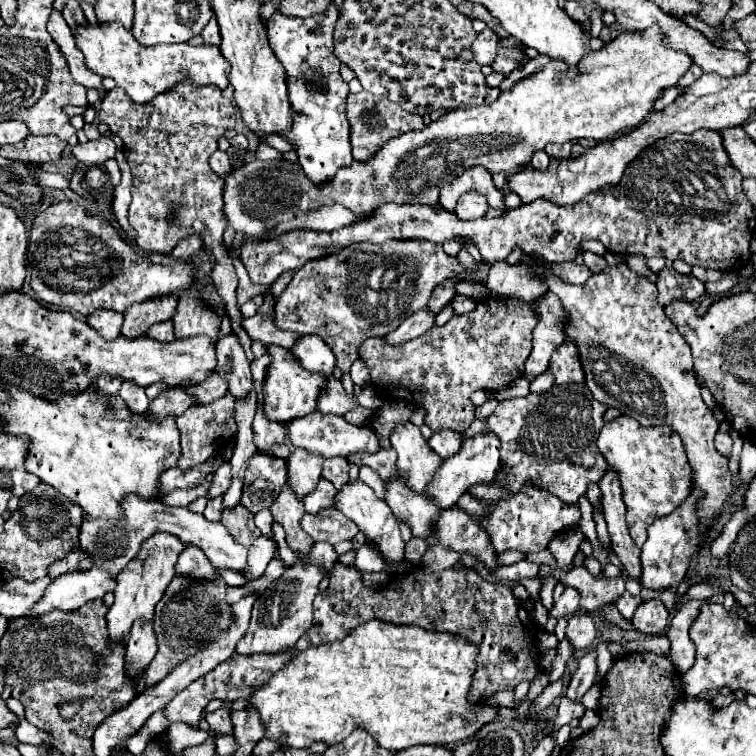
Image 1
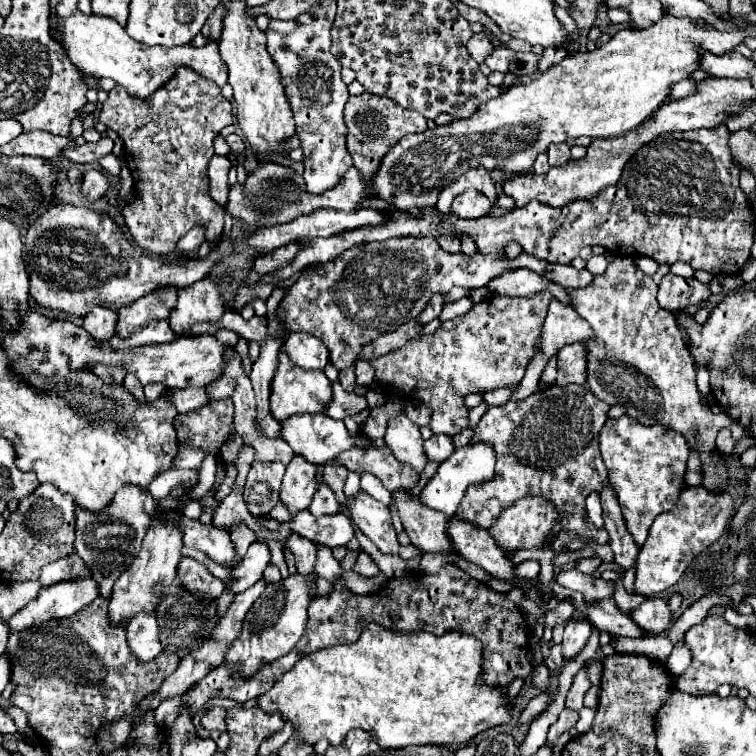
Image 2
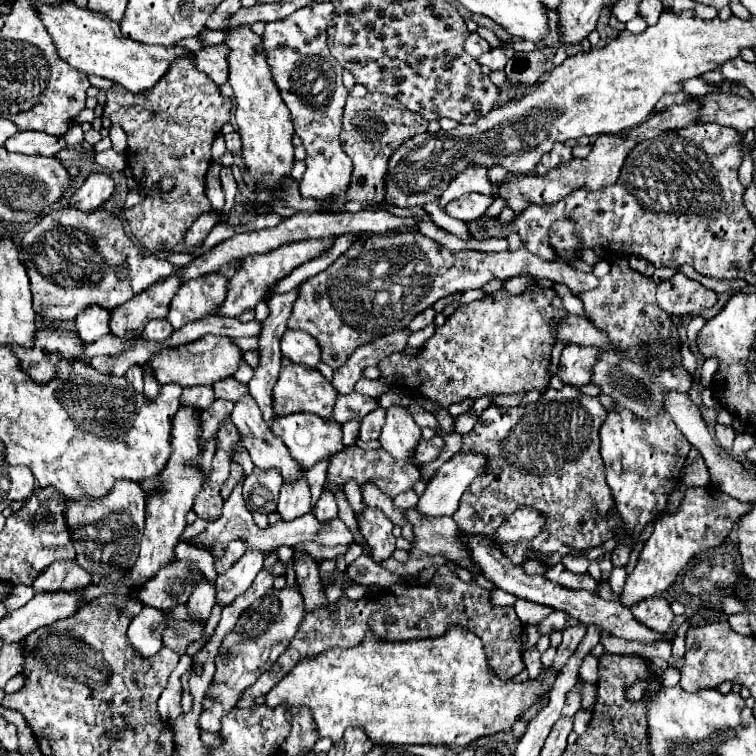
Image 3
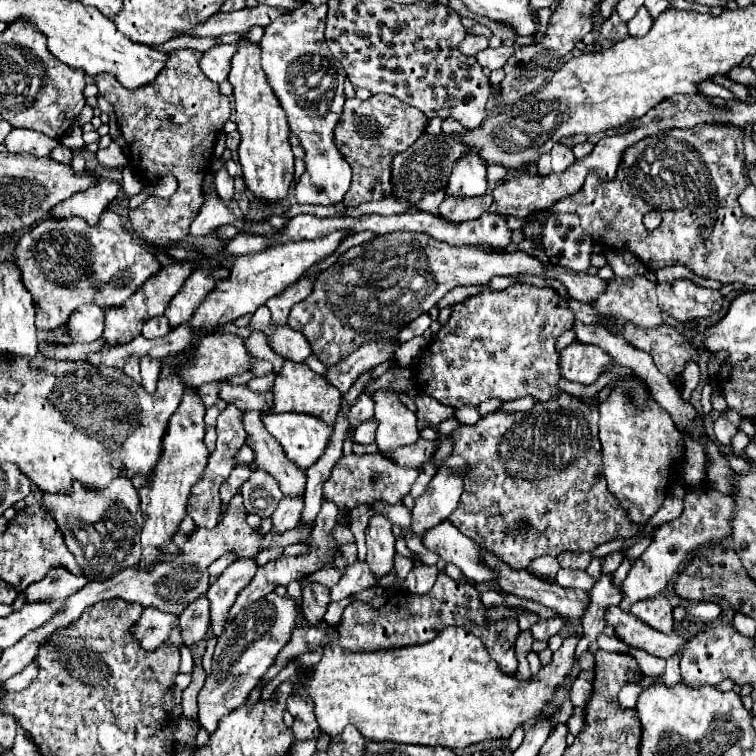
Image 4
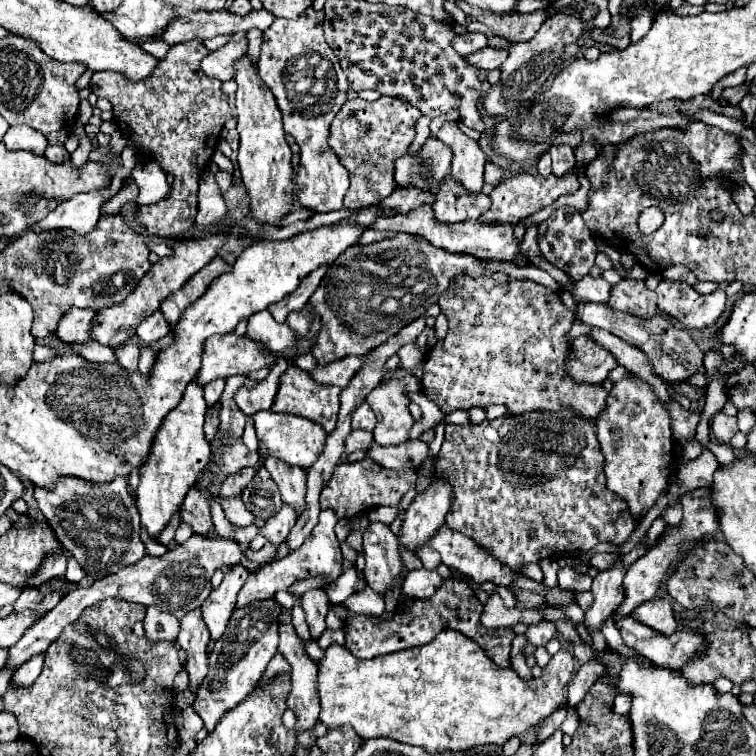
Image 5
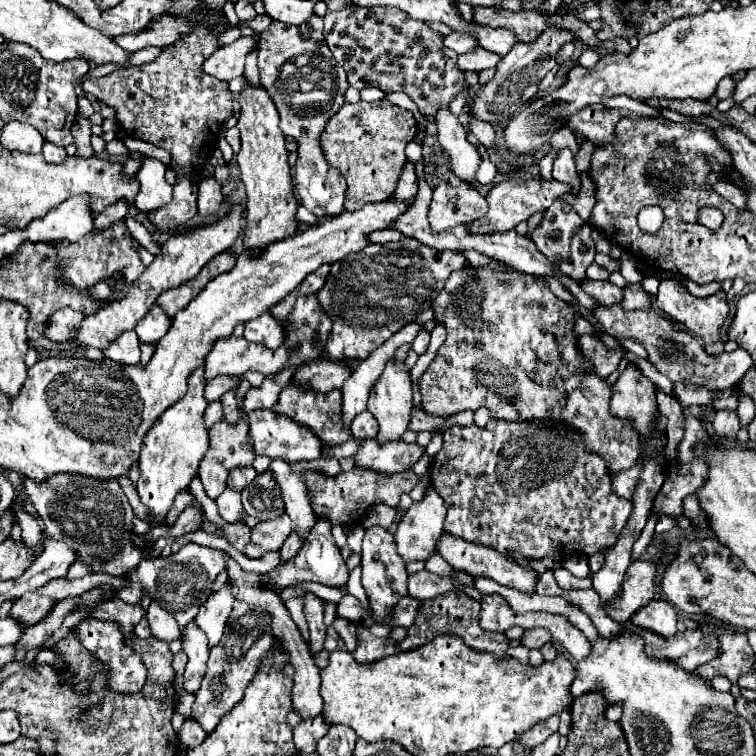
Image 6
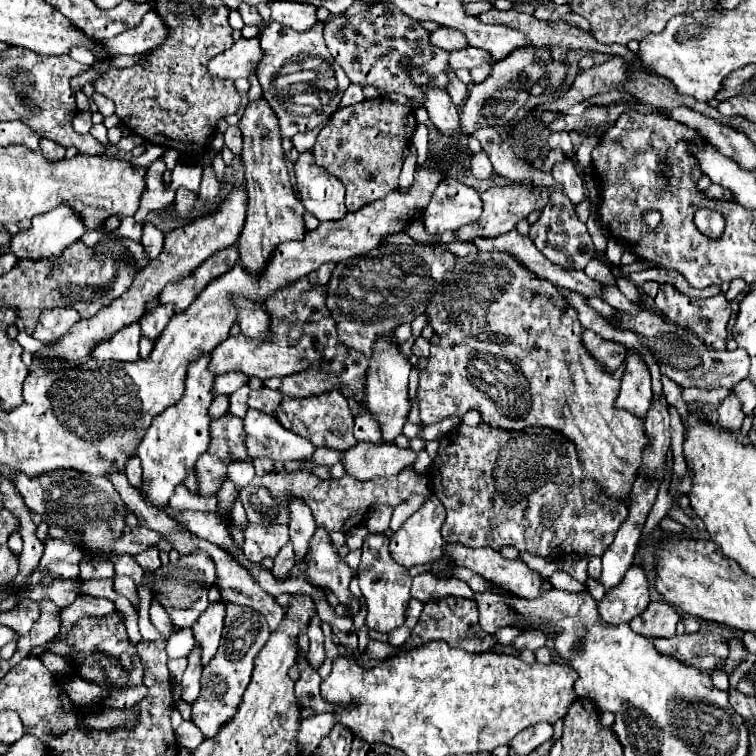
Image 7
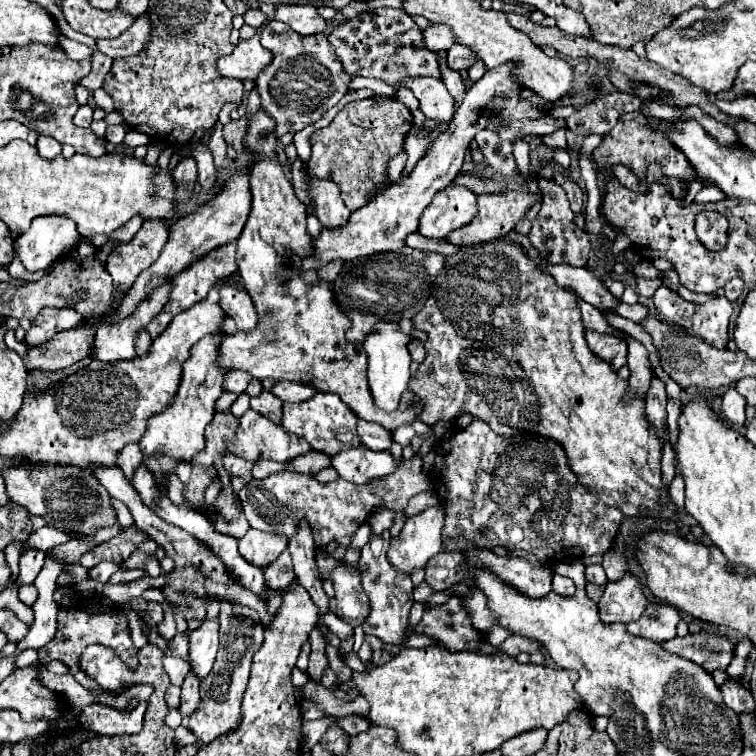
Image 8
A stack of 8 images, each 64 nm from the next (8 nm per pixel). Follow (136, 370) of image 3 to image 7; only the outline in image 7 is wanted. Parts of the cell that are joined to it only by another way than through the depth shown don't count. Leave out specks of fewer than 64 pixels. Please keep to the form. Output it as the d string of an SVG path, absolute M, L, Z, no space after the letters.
M140 320L120 328L112 338L102 340L92 358L96 360L122 360L122 362L136 362L138 356L138 342L140 342Z

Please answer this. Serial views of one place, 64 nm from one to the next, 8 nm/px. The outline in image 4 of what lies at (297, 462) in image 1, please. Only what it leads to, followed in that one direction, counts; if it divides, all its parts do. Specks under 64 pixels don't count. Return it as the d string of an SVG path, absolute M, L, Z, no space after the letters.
M284 496L272 514L272 534L286 532L288 528L296 528L300 514L304 510L304 500L302 498L288 498Z

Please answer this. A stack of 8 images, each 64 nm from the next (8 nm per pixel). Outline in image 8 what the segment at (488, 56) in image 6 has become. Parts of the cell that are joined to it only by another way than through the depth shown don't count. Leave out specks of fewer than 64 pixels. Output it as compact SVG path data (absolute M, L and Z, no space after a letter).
M454 44L447 51L446 64L452 70L468 70L468 66L476 61L476 55L466 46Z

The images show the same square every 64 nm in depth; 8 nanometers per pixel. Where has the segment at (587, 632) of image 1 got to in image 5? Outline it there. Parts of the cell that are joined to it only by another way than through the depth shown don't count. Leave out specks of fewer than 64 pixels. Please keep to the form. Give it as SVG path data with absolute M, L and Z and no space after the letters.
M442 630L430 644L424 644L424 646L418 646L418 648L400 650L400 652L386 654L386 656L378 656L378 658L372 658L372 660L358 660L344 646L332 644L332 646L326 648L324 660L318 664L318 696L320 696L320 706L322 706L322 710L320 710L320 722L326 728L340 728L342 724L352 724L352 728L356 730L356 734L362 740L368 740L368 738L390 738L390 740L396 740L396 742L402 742L402 744L426 748L428 754L446 752L446 750L448 752L466 752L466 750L476 748L476 746L482 746L482 744L500 744L502 746L512 736L520 736L524 730L528 730L530 726L536 726L546 716L550 716L554 710L558 710L558 708L564 706L564 690L566 690L570 678L574 674L574 668L576 668L576 658L570 654L570 648L564 648L564 650L560 650L558 654L554 654L550 658L550 662L542 668L542 674L538 678L522 680L514 672L514 668L500 668L500 666L496 666L474 640L468 640L466 636L462 636L456 630Z

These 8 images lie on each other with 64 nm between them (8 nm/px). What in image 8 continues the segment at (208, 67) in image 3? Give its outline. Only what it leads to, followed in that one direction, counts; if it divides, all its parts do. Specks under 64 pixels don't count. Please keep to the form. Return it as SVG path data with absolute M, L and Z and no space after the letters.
M252 36L250 40L240 40L230 56L218 60L218 72L228 78L238 80L254 80L260 70L264 70L272 62L272 52L262 48L260 36Z

